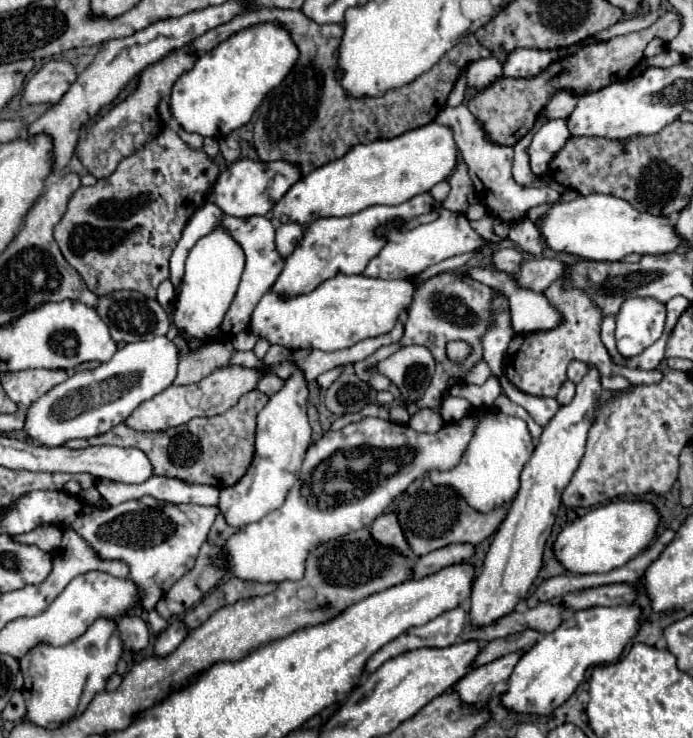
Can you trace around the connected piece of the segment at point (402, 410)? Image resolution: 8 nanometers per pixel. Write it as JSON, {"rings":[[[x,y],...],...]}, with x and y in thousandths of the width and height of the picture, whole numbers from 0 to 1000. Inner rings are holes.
{"rings":[[[567,547],[567,550],[561,550],[561,564],[564,564],[564,569],[570,572],[570,575],[587,575],[590,572],[590,558],[587,558],[587,553],[584,550],[579,550],[579,547]]]}

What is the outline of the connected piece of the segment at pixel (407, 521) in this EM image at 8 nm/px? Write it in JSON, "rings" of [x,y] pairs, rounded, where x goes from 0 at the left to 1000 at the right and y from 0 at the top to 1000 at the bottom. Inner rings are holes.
{"rings":[[[622,659],[619,664],[605,664],[596,672],[584,672],[573,699],[584,718],[584,729],[593,740],[596,753],[610,753],[648,737],[694,737],[720,715],[729,699],[729,688],[717,688],[706,696],[691,696],[688,691],[677,688],[657,664],[642,659]]]}

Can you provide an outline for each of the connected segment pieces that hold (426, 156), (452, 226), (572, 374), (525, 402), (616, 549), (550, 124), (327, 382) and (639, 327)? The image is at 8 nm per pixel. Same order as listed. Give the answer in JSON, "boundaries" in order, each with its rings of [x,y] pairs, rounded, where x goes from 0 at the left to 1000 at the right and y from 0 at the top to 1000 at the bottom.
{"boundaries":[[[[622,165],[564,190],[515,195],[501,206],[501,211],[481,217],[466,228],[455,228],[449,238],[437,238],[417,255],[417,260],[391,285],[391,295],[405,304],[449,304],[466,293],[506,293],[541,276],[582,276],[642,244],[657,222],[659,198],[651,176]]],[[[633,285],[633,295],[622,304],[608,304],[590,314],[579,314],[576,306],[547,312],[547,317],[558,320],[556,336],[530,358],[527,374],[541,374],[553,379],[576,379],[576,377],[599,377],[608,366],[613,366],[622,358],[631,358],[636,352],[645,352],[651,347],[674,344],[674,341],[688,341],[700,333],[706,333],[706,325],[700,325],[694,317],[688,317],[680,309],[680,301],[671,290],[662,287],[648,287],[648,285]]],[[[824,491],[821,501],[818,501],[818,512],[830,520],[835,520],[835,515],[841,515],[841,509],[847,509],[847,499],[853,499],[853,493],[847,491]]],[[[726,507],[720,515],[723,515],[726,531],[729,531],[743,547],[755,550],[755,553],[769,564],[769,569],[772,569],[778,577],[786,577],[786,575],[804,561],[804,542],[801,542],[801,539],[778,539],[778,537],[758,534],[758,531],[746,528],[746,526],[732,515],[729,507]]],[[[890,678],[850,691],[815,713],[801,732],[804,759],[827,778],[882,775],[902,767],[911,756],[925,751],[945,729],[951,713],[951,691],[942,680],[931,678]]],[[[789,163],[769,184],[769,192],[763,198],[763,214],[766,214],[766,230],[775,238],[786,238],[792,217],[812,201],[812,195],[821,190],[821,176],[815,163]]],[[[489,496],[489,499],[481,499],[481,501],[475,501],[475,504],[469,504],[469,507],[463,507],[460,512],[457,512],[457,518],[460,518],[460,523],[463,526],[475,526],[486,512],[489,512],[489,504],[495,504],[495,499]]],[[[939,404],[902,407],[890,423],[890,474],[899,482],[919,482],[957,453],[960,412]]]]}

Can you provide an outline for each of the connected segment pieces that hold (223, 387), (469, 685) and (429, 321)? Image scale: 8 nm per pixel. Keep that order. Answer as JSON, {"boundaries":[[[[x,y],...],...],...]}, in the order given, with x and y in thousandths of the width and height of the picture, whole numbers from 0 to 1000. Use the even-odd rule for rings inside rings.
{"boundaries":[[[[322,496],[310,501],[304,509],[293,512],[284,520],[273,523],[244,523],[218,542],[206,545],[183,569],[180,575],[189,577],[192,583],[206,583],[206,585],[227,585],[227,583],[241,583],[253,580],[261,575],[270,575],[281,564],[316,564],[328,558],[333,550],[345,545],[345,539],[362,528],[368,528],[377,507],[371,501],[359,499],[345,499],[345,496]]],[[[758,881],[737,883],[720,894],[711,894],[703,902],[680,908],[671,919],[665,919],[657,927],[657,935],[662,938],[665,949],[671,954],[697,954],[706,949],[706,943],[714,938],[714,932],[734,921],[743,900],[758,886]]],[[[639,369],[608,388],[599,390],[596,396],[596,409],[587,420],[587,434],[584,434],[584,453],[579,458],[579,466],[610,466],[622,472],[628,488],[631,488],[631,504],[616,523],[613,534],[599,545],[608,553],[628,553],[636,547],[636,534],[642,531],[645,512],[651,509],[668,509],[683,493],[688,493],[697,485],[691,458],[703,444],[706,434],[706,407],[709,407],[709,390],[680,379],[677,374],[662,374],[659,369]],[[651,461],[668,461],[680,469],[680,480],[668,491],[651,491],[645,485],[645,463]]]]}

